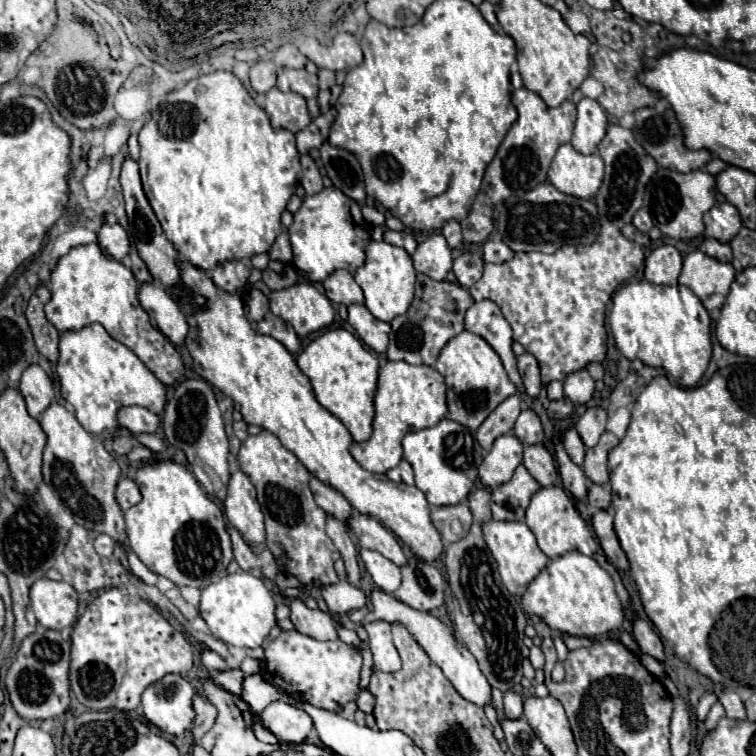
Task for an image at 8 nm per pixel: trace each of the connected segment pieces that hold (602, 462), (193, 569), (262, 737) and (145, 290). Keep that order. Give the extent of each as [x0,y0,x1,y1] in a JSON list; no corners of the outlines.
[[584,432,618,486],[126,460,232,588],[254,718,278,744],[138,284,188,346]]

